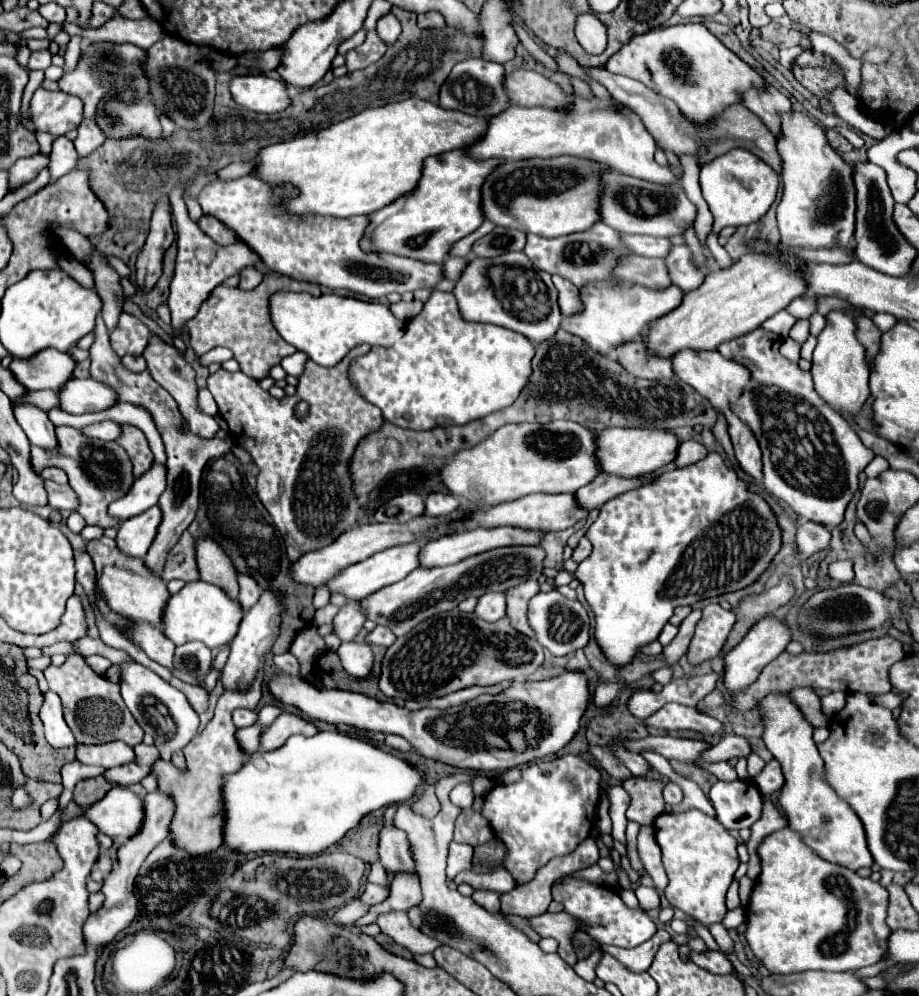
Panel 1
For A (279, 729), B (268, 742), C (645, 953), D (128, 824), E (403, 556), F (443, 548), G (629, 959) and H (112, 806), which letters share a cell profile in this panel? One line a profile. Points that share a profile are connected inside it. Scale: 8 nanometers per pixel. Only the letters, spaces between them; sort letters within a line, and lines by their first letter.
A B
C G
D H
E
F

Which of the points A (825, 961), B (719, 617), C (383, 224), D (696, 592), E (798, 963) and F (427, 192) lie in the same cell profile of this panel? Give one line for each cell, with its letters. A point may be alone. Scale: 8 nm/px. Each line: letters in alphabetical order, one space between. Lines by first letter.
A E
B
C F
D

